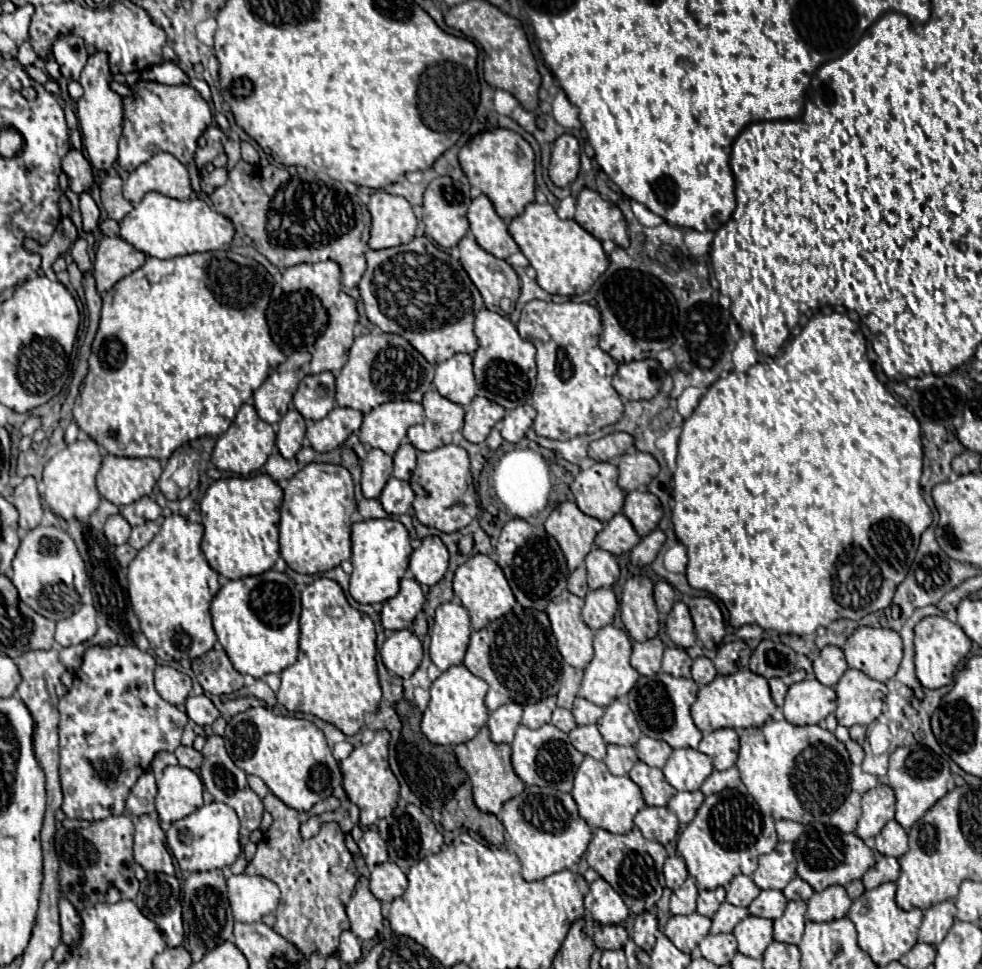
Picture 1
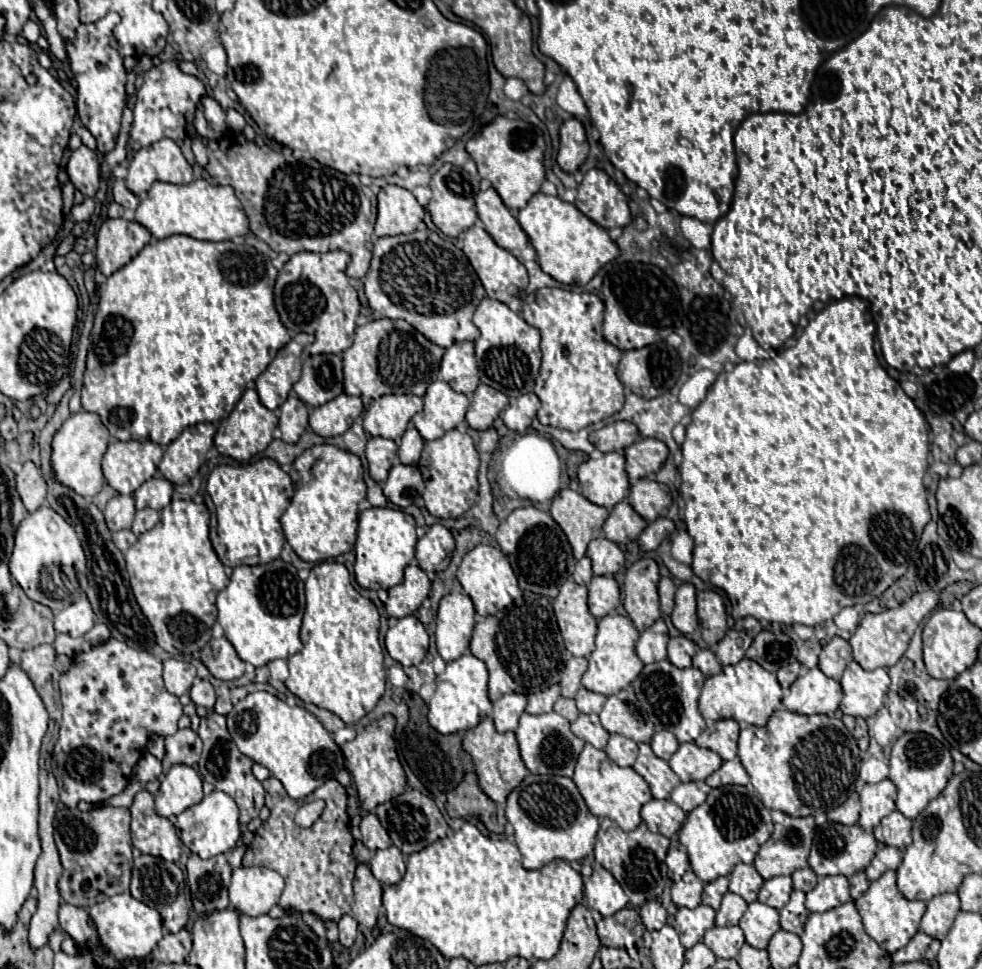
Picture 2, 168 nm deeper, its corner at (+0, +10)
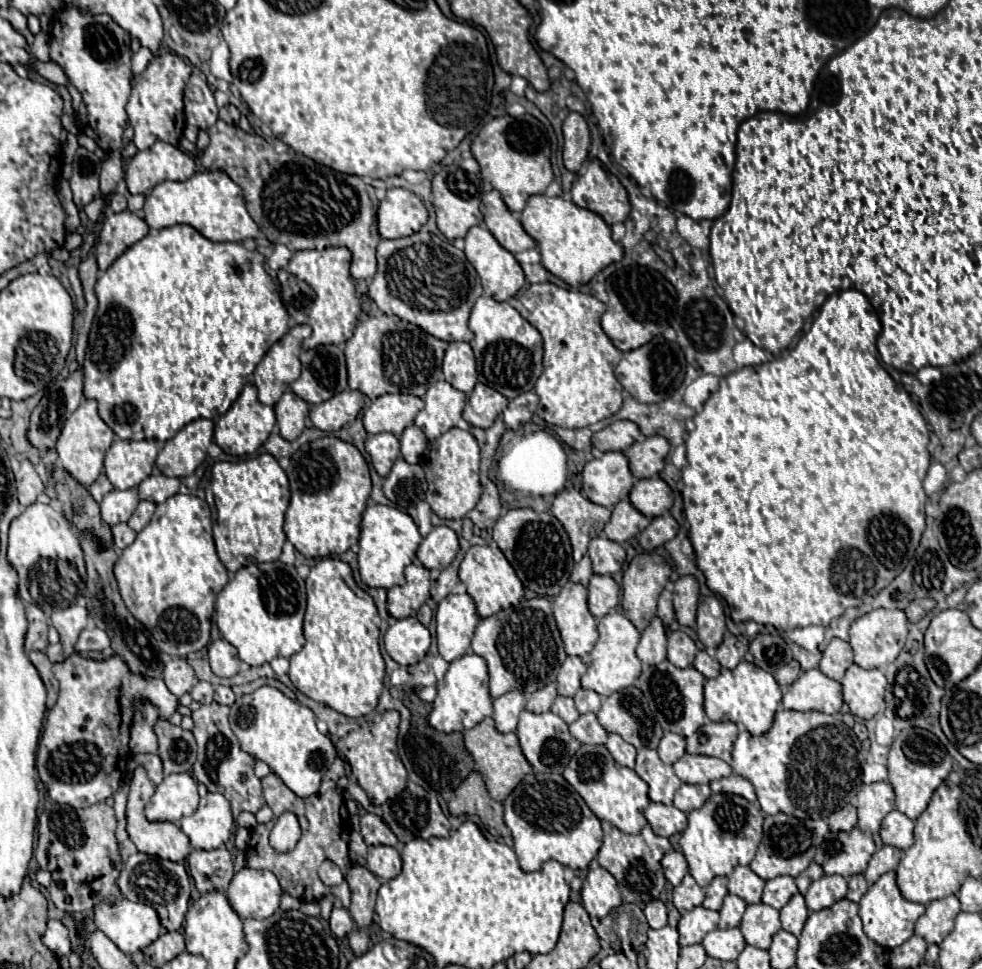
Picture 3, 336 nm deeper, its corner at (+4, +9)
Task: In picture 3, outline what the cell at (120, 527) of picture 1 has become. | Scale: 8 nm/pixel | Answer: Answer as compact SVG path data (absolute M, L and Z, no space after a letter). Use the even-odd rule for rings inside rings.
M114 489L108 495L104 495L100 509L102 509L102 519L108 525L116 525L116 523L124 523L130 519L130 515L134 513L134 509L138 507L138 491L136 489Z

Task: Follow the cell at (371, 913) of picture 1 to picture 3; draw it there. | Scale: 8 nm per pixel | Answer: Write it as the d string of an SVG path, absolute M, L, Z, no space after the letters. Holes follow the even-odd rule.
M352 865L348 873L348 885L352 891L352 905L348 911L358 927L368 927L374 917L374 903L380 881L364 865Z

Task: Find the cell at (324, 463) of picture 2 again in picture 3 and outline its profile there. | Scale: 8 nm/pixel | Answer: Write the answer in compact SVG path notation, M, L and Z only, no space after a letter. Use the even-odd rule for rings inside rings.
M334 435L310 441L292 455L286 475L290 479L292 499L286 511L284 531L288 541L304 557L340 555L358 543L360 521L372 491L372 481L368 463L352 443Z

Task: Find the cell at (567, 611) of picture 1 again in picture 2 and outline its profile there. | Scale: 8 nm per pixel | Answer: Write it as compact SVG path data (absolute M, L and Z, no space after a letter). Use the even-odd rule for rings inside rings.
M566 580L552 602L566 650L582 658L592 654L596 636L596 618L588 612L586 596L586 586L578 586L574 580Z

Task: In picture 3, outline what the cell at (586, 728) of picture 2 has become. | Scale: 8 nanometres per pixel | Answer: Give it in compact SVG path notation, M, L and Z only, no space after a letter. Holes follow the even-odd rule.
M594 713L580 715L580 719L570 725L570 733L580 743L586 743L586 745L604 745L608 739L606 729L600 725L600 721Z

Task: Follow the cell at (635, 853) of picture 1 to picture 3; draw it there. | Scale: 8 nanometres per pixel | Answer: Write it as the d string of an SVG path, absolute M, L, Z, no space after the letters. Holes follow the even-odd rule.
M602 821L602 829L604 829L604 843L596 859L604 869L608 869L616 877L624 901L644 907L648 901L658 899L666 887L666 879L664 879L660 861L664 853L672 849L670 841L664 837L658 837L650 827L644 827L642 833L638 835L628 835L616 829L612 823Z

